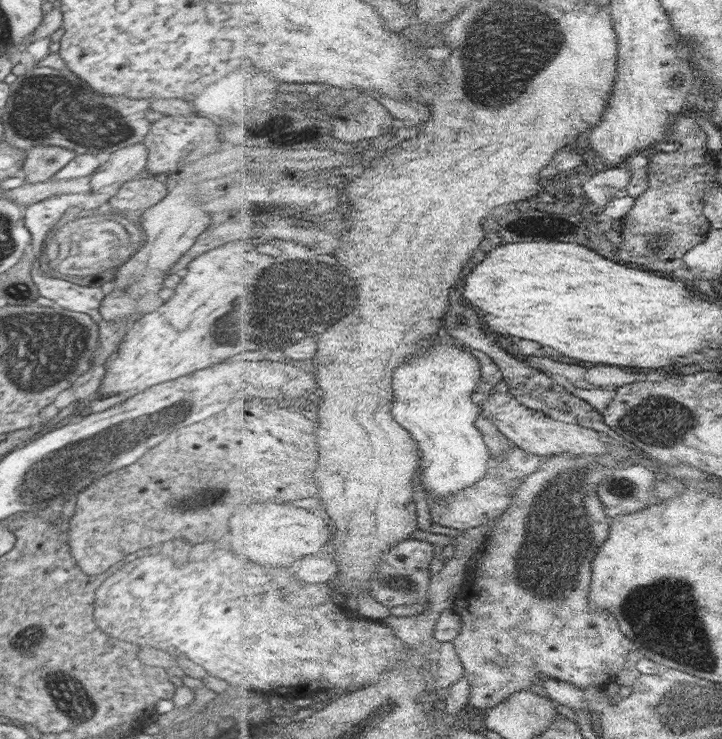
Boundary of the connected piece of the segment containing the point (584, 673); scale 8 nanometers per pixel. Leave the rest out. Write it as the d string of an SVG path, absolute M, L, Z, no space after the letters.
M555 455L549 461L543 463L533 475L523 480L523 483L513 496L512 512L507 512L498 526L492 529L490 536L481 543L480 549L475 556L471 558L467 588L461 592L453 609L463 616L464 621L462 632L455 640L455 645L465 664L465 675L468 676L468 679L473 684L472 705L488 712L488 710L497 707L515 692L520 692L524 689L532 690L532 686L534 686L532 684L545 684L547 678L560 679L574 683L579 687L593 685L602 687L613 680L617 680L624 671L624 666L627 666L628 662L630 662L630 656L632 656L632 651L636 648L636 644L634 644L633 640L630 640L627 634L624 634L624 631L620 628L620 622L616 620L616 616L611 613L609 608L604 609L603 612L593 610L591 600L594 559L611 535L611 526L610 522L608 522L609 515L607 514L605 502L599 493L600 487L606 479L607 475L604 465L598 462L590 462L584 456L568 458L568 456Z

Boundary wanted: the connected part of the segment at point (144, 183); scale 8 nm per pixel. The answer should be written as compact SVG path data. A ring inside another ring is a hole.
M148 175L146 178L136 179L124 183L122 188L110 199L112 208L120 210L120 214L132 210L147 209L158 204L168 194L167 184L159 178Z

